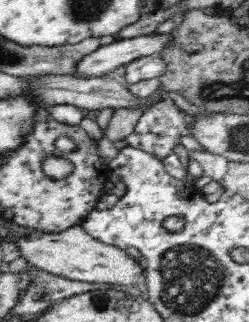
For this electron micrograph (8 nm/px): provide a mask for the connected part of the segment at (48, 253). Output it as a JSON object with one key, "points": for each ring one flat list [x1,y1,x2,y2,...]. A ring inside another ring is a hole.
{"points":[[81,225,70,227,60,233,46,233,36,230,31,236,16,239,21,256,32,267,61,276,71,281,86,283,112,283,112,286,132,287,140,291,143,298,147,294,147,277,139,261,131,257,125,250,114,245,102,243,99,239,88,235]]}

